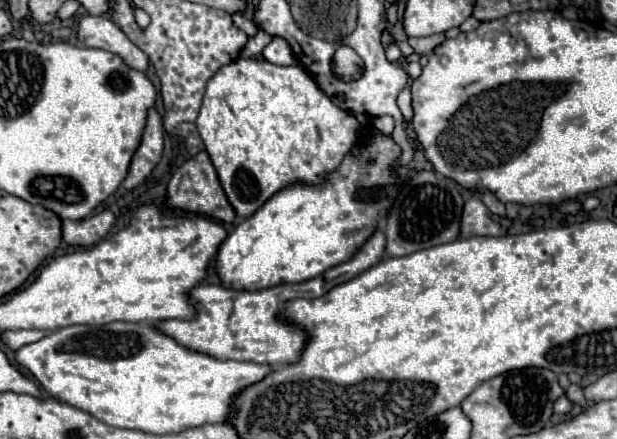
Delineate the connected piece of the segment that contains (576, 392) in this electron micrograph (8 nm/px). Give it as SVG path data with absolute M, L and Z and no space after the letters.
M570 384L570 388L566 390L566 396L568 396L568 400L570 400L572 404L578 404L578 406L586 406L586 404L588 404L586 398L584 398L582 388L576 386L576 384Z

